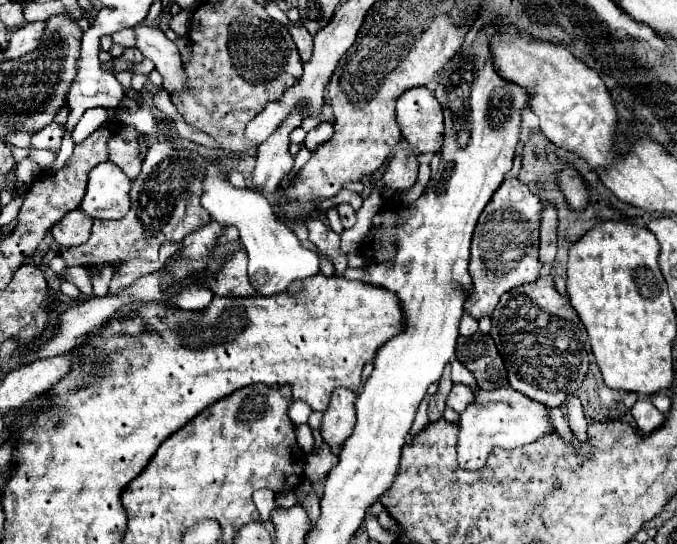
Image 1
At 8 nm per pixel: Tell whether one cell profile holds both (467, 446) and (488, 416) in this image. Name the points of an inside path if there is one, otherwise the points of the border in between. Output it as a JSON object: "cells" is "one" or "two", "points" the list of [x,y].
{"cells":"one","points":[[473,431]]}

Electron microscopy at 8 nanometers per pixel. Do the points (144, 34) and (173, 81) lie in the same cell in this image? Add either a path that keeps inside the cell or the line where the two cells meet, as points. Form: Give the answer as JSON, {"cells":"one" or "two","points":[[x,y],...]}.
{"cells":"one","points":[[165,51]]}

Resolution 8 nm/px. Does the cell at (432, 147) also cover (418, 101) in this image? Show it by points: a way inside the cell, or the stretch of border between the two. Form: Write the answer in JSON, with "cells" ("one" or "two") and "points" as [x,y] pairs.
{"cells":"one","points":[[426,108]]}

